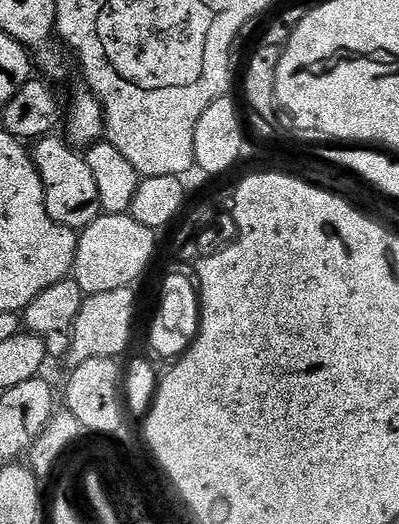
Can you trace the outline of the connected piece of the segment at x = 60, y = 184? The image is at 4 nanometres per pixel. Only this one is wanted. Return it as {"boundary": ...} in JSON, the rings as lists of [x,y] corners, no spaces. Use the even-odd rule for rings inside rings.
{"boundary":[[[44,137],[34,144],[33,158],[39,168],[39,176],[45,189],[45,205],[49,217],[61,227],[82,229],[98,219],[99,198],[93,173],[89,170],[86,158],[78,150],[69,146],[62,138]]]}

